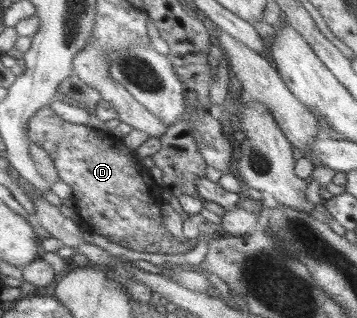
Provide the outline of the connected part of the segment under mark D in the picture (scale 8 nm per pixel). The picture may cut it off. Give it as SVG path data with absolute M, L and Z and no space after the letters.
M50 105L37 110L29 120L27 136L31 142L41 146L53 159L58 177L69 184L73 195L70 204L76 209L80 221L99 236L108 237L109 242L115 242L137 252L160 252L161 254L185 254L193 249L188 242L181 242L173 236L161 218L161 205L165 200L161 197L162 188L153 181L150 169L138 160L133 151L123 143L117 133L102 132L81 124L71 124L62 120L58 110Z

